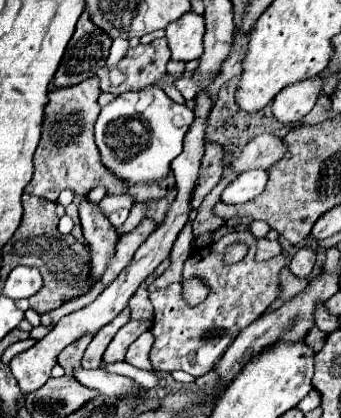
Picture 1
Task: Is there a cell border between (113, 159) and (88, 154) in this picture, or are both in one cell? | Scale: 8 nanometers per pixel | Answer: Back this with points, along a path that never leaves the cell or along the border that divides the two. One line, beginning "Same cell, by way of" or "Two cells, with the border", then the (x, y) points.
Two cells, with the border (101, 108), (95, 124), (95, 142), (103, 164), (109, 170), (112, 170), (112, 173), (115, 173), (118, 177), (132, 185), (158, 182), (171, 174)

